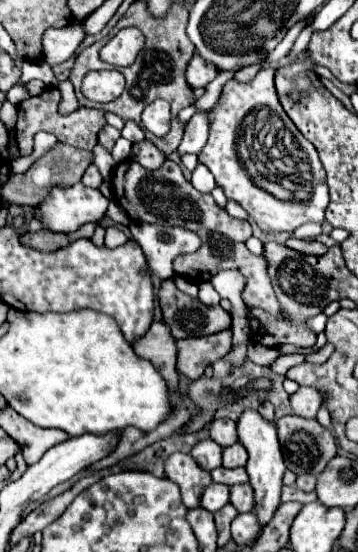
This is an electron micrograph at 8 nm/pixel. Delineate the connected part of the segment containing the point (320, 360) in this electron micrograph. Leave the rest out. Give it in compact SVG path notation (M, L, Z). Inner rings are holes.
M328 342L324 348L320 348L316 354L310 354L310 356L306 356L306 362L308 364L324 364L330 356L332 356L332 352L334 352L334 346Z

